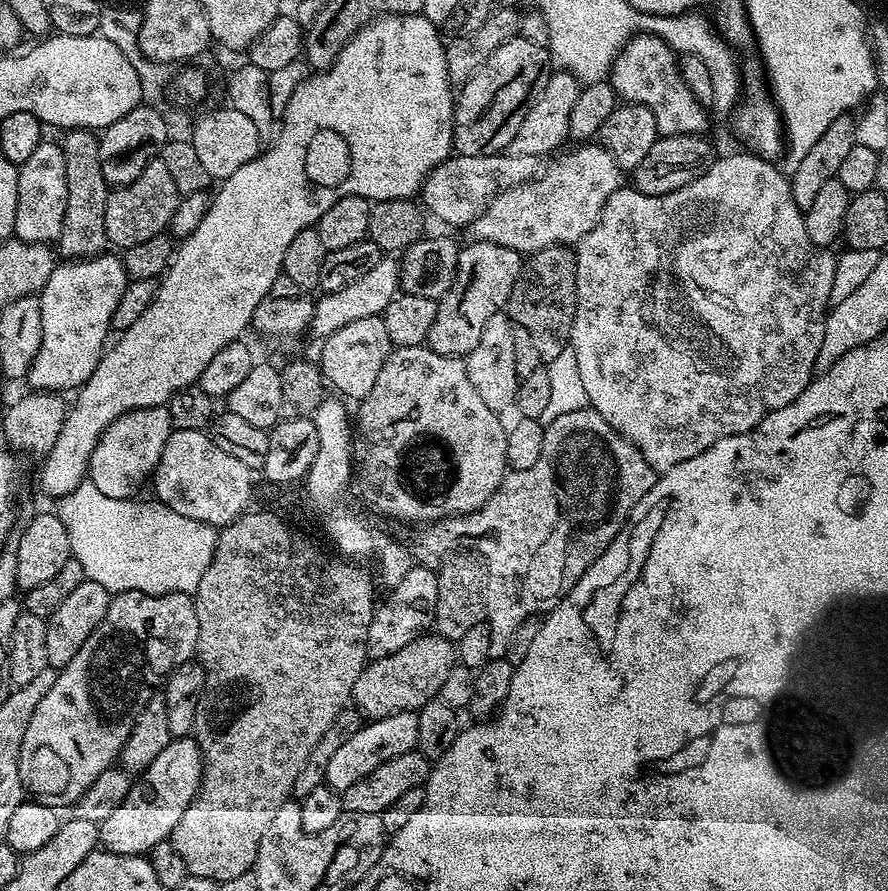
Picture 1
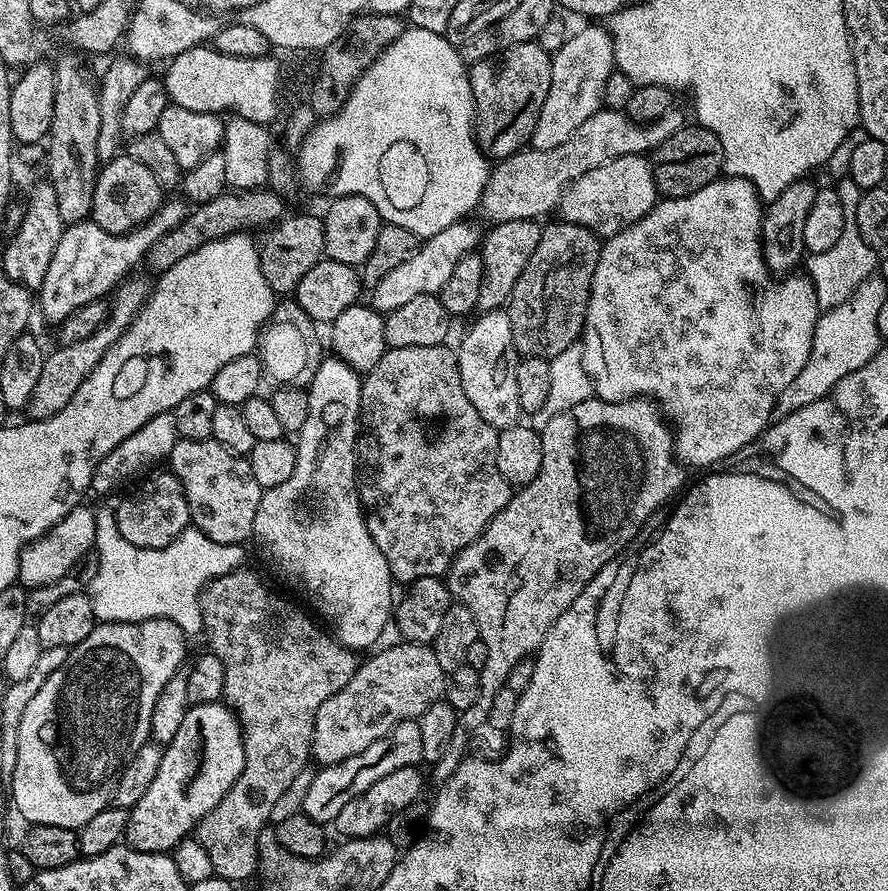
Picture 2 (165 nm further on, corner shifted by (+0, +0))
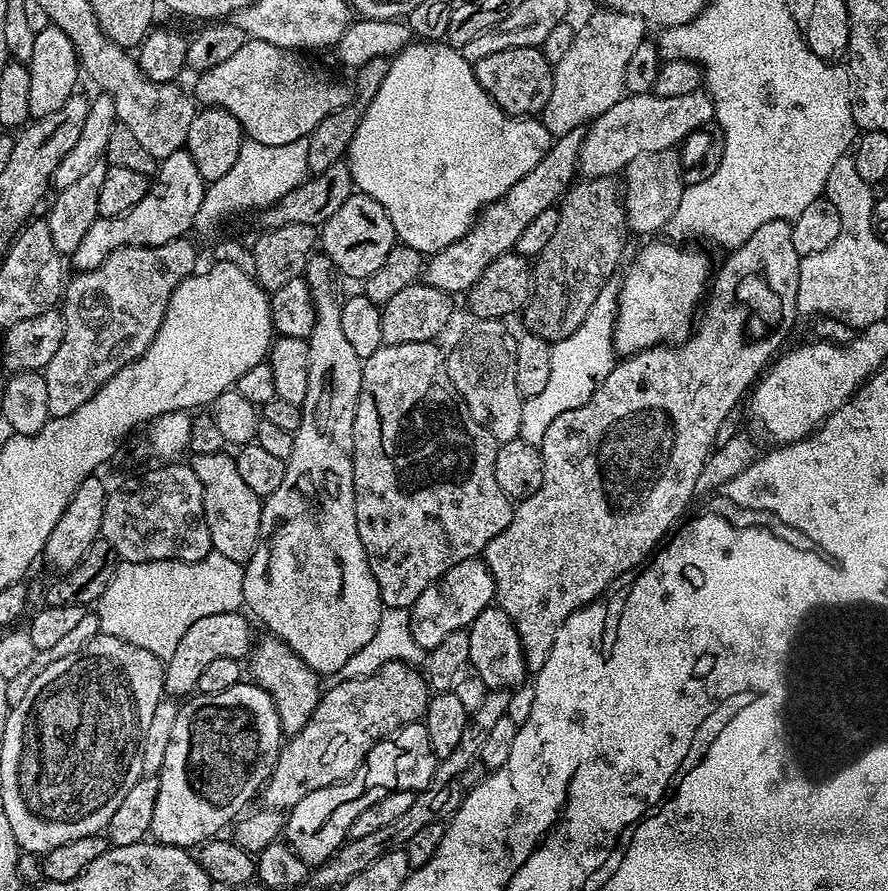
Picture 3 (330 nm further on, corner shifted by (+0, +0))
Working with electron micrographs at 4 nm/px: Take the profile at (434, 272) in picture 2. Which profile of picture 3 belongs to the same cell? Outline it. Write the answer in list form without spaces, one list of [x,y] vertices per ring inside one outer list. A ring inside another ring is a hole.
[[[579,128],[565,136],[555,137],[546,158],[542,158],[542,162],[538,162],[538,166],[534,166],[534,170],[530,170],[526,178],[514,182],[514,186],[510,186],[501,200],[489,204],[466,235],[427,257],[422,273],[423,283],[438,286],[438,290],[453,294],[467,293],[474,282],[482,278],[482,272],[486,270],[486,266],[490,266],[490,262],[494,262],[494,258],[513,251],[526,226],[530,226],[530,222],[534,222],[534,218],[538,218],[542,210],[553,207],[577,179],[584,134],[585,129]]]

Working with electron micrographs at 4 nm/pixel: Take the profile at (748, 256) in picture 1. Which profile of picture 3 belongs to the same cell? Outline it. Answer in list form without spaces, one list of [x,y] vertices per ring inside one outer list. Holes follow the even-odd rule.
[[[667,242],[668,244],[648,244],[636,257],[632,260],[632,265],[628,268],[628,273],[622,276],[620,280],[620,297],[616,303],[616,329],[612,335],[612,340],[616,344],[617,353],[621,357],[627,358],[641,352],[647,348],[655,348],[657,344],[679,344],[682,340],[687,340],[694,331],[694,321],[698,316],[698,309],[701,307],[702,301],[706,296],[706,289],[710,284],[710,268],[708,272],[708,256],[704,252],[698,252],[694,248],[684,248],[688,246],[681,246],[676,242]]]

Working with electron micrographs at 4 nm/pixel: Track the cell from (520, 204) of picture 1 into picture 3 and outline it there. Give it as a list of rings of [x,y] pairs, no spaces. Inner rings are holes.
[[[676,148],[638,154],[638,158],[627,164],[622,173],[622,199],[624,213],[628,215],[629,229],[633,233],[667,229],[672,216],[678,210],[678,202],[682,202],[685,187],[684,172],[680,168],[680,153]]]

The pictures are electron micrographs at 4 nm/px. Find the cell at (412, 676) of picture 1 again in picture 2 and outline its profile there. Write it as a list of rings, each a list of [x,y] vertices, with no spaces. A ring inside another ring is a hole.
[[[399,643],[382,649],[377,656],[370,657],[365,664],[363,661],[357,667],[354,678],[350,678],[350,682],[346,682],[346,686],[342,686],[338,694],[326,698],[326,702],[318,706],[318,714],[314,718],[310,753],[311,759],[317,760],[317,765],[337,764],[346,758],[354,758],[354,754],[362,754],[362,750],[366,750],[370,742],[382,738],[382,734],[398,726],[398,722],[419,721],[420,715],[431,704],[442,699],[446,674],[442,666],[438,666],[435,647],[427,644]]]

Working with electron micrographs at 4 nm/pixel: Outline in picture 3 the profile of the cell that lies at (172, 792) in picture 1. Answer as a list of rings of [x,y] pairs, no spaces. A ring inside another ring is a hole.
[[[254,682],[235,684],[234,686],[230,686],[230,690],[222,690],[222,694],[210,694],[209,696],[196,694],[191,698],[185,699],[180,704],[178,718],[174,718],[174,730],[170,733],[170,746],[166,746],[166,758],[162,762],[162,770],[158,774],[160,781],[158,782],[158,798],[154,801],[154,816],[152,818],[152,831],[150,833],[151,839],[157,844],[169,844],[175,848],[192,850],[203,844],[205,840],[219,837],[223,833],[220,831],[229,823],[228,828],[245,811],[243,808],[255,796],[257,799],[258,793],[263,789],[268,776],[272,773],[273,766],[276,765],[276,759],[280,756],[281,747],[282,733],[280,731],[278,710],[274,706],[270,694],[266,690],[259,688]]]

